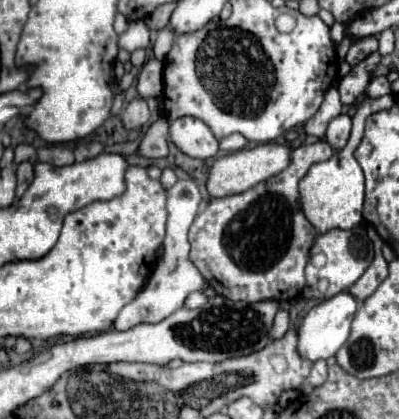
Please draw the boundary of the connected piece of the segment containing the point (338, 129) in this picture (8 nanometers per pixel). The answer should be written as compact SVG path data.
M343 113L343 115L337 115L337 117L329 123L325 139L327 139L327 143L329 143L333 149L341 151L343 145L347 143L347 139L349 139L349 133L351 133L351 117Z

